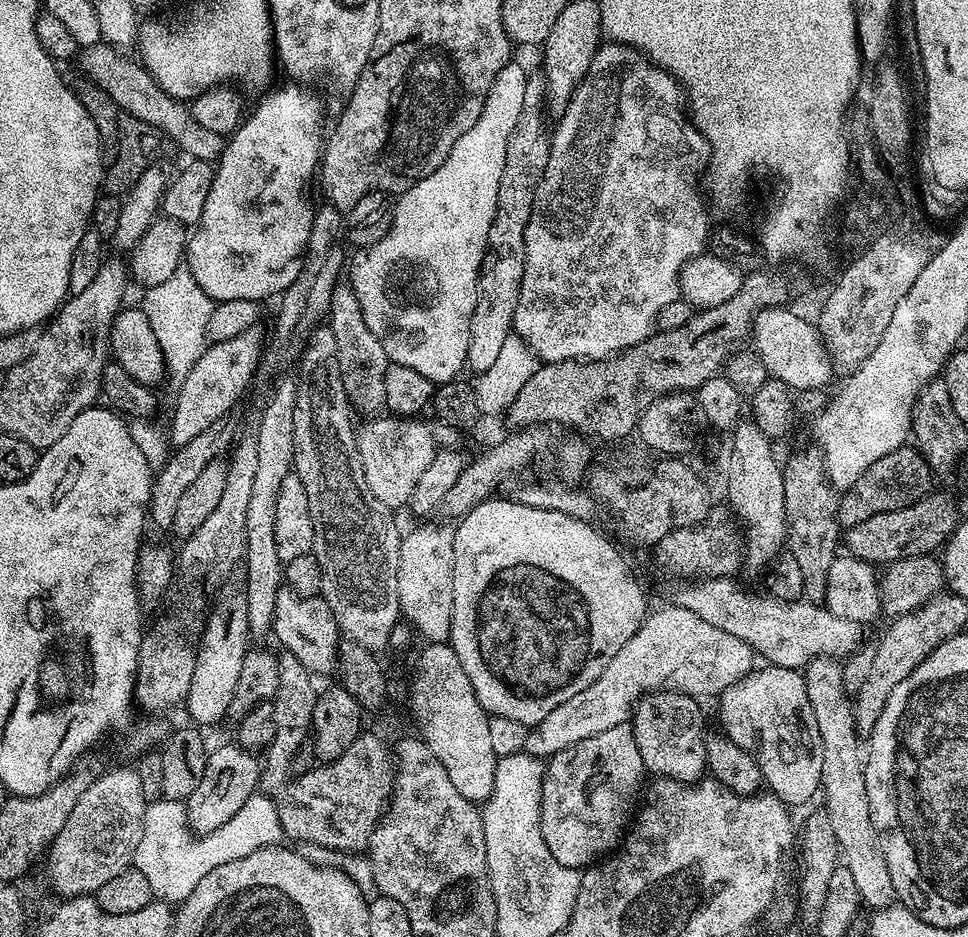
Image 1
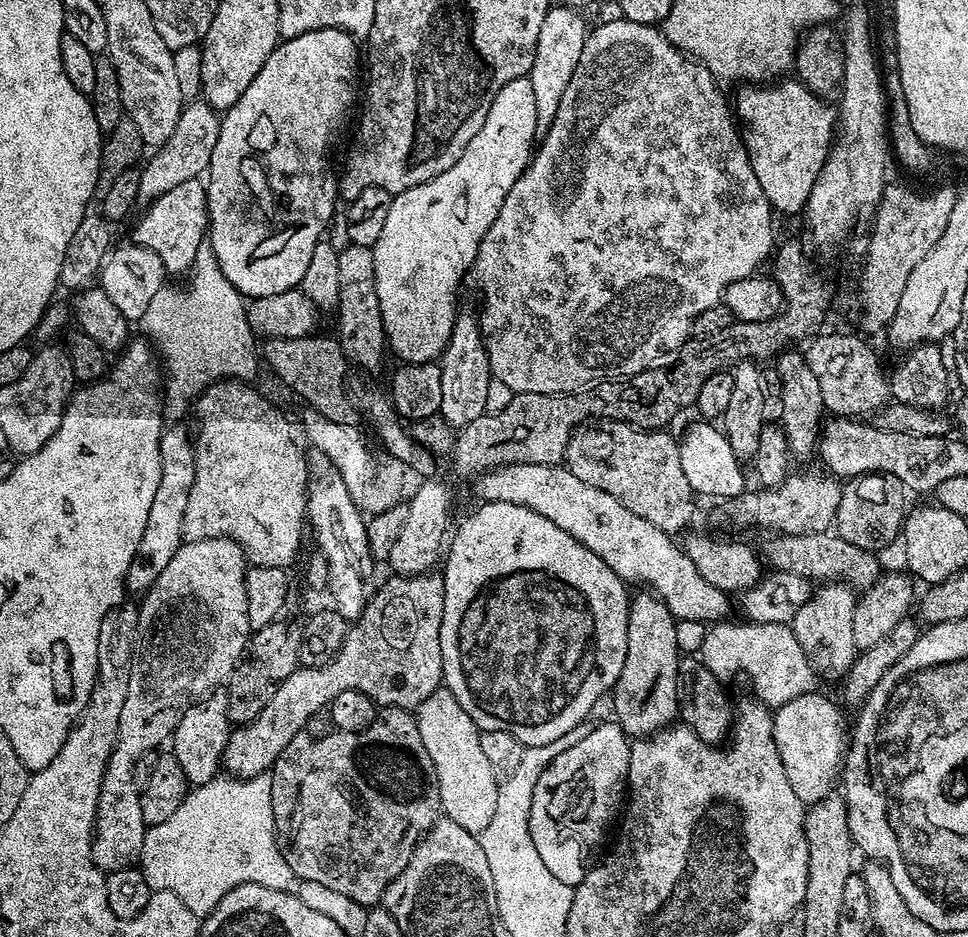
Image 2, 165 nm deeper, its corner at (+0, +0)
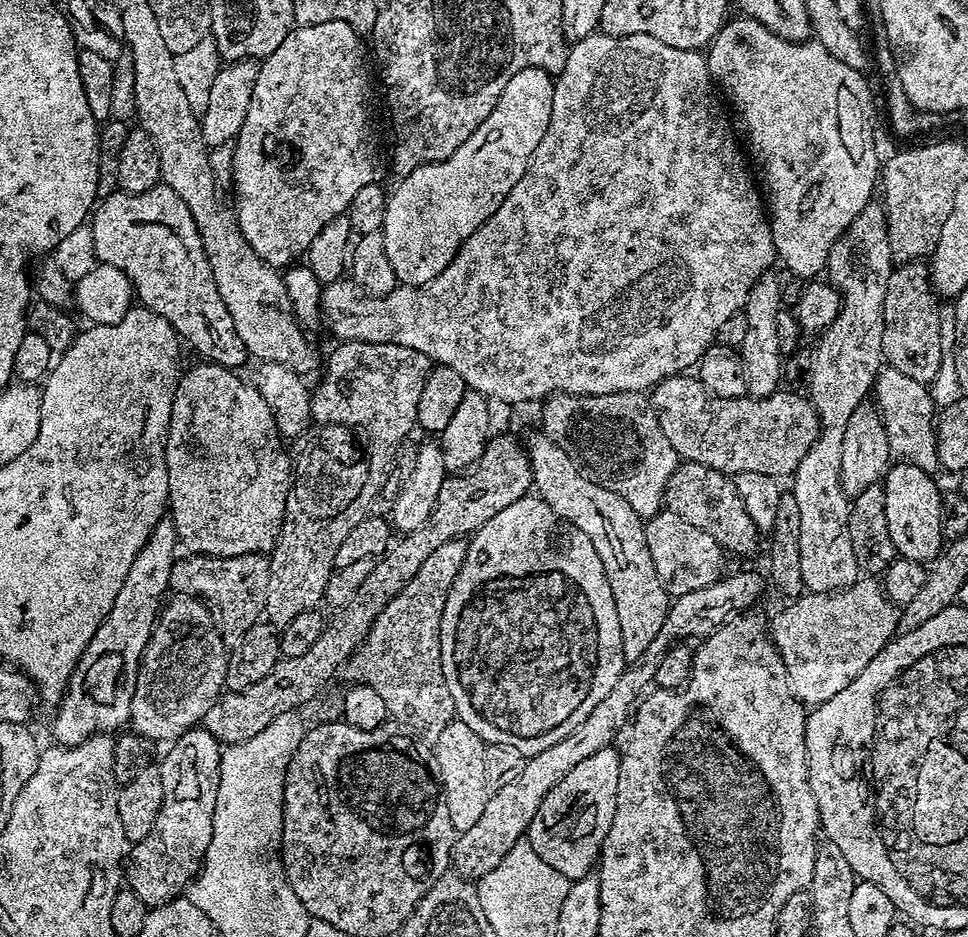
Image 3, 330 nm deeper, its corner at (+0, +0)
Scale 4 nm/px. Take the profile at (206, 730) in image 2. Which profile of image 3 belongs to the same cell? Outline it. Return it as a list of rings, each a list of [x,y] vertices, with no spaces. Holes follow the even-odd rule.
[[[203,726],[183,732],[176,740],[171,741],[164,760],[159,761],[162,774],[162,806],[158,810],[158,818],[154,818],[154,826],[146,838],[135,841],[131,845],[132,853],[126,856],[127,887],[142,898],[142,902],[149,906],[167,904],[176,899],[187,889],[196,878],[204,863],[204,855],[212,841],[212,813],[218,807],[220,798],[220,753],[222,745]]]

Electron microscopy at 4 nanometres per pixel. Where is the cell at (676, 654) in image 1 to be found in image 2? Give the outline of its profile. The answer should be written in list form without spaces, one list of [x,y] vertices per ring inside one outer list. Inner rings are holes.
[[[713,623],[712,632],[705,634],[704,645],[699,652],[706,667],[721,682],[729,682],[739,672],[745,672],[756,691],[753,692],[755,699],[772,710],[817,687],[818,673],[812,669],[812,663],[806,658],[802,646],[798,646],[798,638],[788,624],[728,623]]]

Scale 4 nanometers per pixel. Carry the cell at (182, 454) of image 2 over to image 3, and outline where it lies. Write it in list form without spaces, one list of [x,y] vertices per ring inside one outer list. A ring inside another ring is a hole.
[[[160,519],[150,530],[150,536],[138,550],[134,562],[130,562],[130,570],[126,570],[122,578],[114,606],[110,606],[110,614],[106,614],[98,630],[94,630],[94,638],[90,638],[68,679],[68,687],[58,701],[56,717],[52,720],[52,736],[57,745],[77,744],[97,734],[112,734],[116,732],[115,728],[123,729],[129,723],[140,655],[162,607],[164,591],[169,591],[172,565],[178,559],[176,548],[178,541],[171,519]]]

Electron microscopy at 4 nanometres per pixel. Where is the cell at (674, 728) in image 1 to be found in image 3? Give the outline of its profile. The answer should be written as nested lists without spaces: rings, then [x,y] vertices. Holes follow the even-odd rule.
[[[536,430],[526,440],[528,461],[532,467],[532,483],[535,495],[547,502],[550,510],[564,520],[569,520],[598,550],[606,578],[610,582],[610,594],[614,594],[614,610],[618,610],[618,630],[622,630],[622,650],[628,662],[642,658],[649,643],[658,635],[666,621],[670,597],[654,570],[654,558],[650,558],[650,546],[646,546],[645,521],[614,490],[593,480],[581,465],[562,450],[543,431]]]

